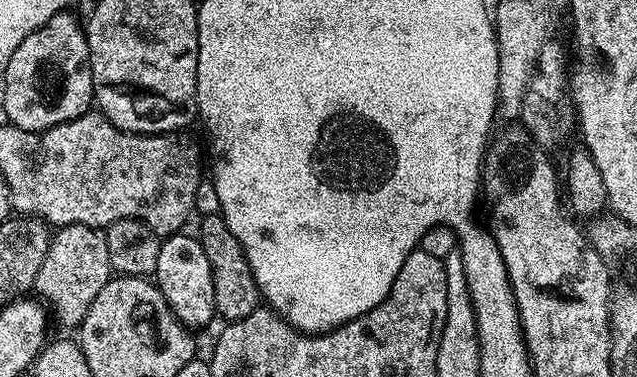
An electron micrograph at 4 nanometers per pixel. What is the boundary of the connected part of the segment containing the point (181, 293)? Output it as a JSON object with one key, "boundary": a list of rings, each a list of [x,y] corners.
{"boundary":[[[178,232],[168,235],[162,241],[159,248],[159,264],[155,275],[155,285],[161,289],[163,300],[171,308],[171,312],[178,320],[190,331],[197,332],[200,326],[208,324],[217,314],[217,305],[215,304],[215,280],[211,280],[211,263],[207,261],[207,252],[203,252],[203,244],[200,237],[193,238],[186,232]]]}

